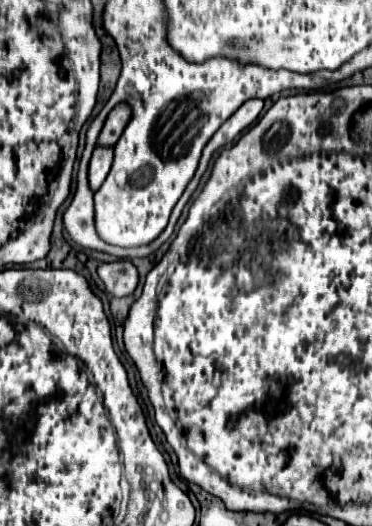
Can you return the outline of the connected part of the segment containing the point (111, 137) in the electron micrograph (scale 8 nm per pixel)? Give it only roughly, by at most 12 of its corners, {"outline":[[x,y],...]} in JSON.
{"outline":[[127,104],[109,112],[97,146],[115,146],[129,122]]}

